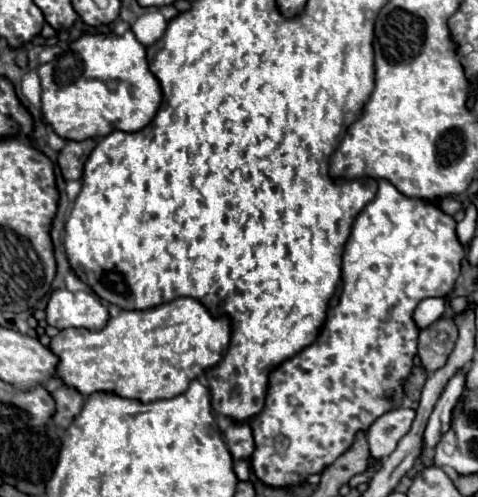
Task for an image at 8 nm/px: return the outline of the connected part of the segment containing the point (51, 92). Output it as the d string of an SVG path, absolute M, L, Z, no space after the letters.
M131 30L115 40L109 40L105 34L83 34L65 54L57 56L49 64L41 64L39 76L43 86L43 116L53 126L55 134L65 140L79 142L97 138L113 128L137 132L153 120L161 104L161 86L149 72L145 46L133 36Z

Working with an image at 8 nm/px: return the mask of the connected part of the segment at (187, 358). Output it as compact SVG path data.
M177 298L153 310L121 312L119 316L109 318L107 324L95 332L87 328L65 328L51 338L49 350L59 358L55 374L77 394L91 396L93 392L113 392L129 400L153 402L185 392L191 380L201 376L205 368L213 368L227 352L229 334L227 318L211 318L207 308L195 298Z

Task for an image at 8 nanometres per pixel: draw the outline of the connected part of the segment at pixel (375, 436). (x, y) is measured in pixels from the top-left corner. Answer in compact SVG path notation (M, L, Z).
M397 408L385 412L373 422L373 426L367 432L367 442L369 442L371 456L375 460L383 460L393 452L393 448L397 448L401 436L409 432L413 424L413 416L415 416L413 408Z

